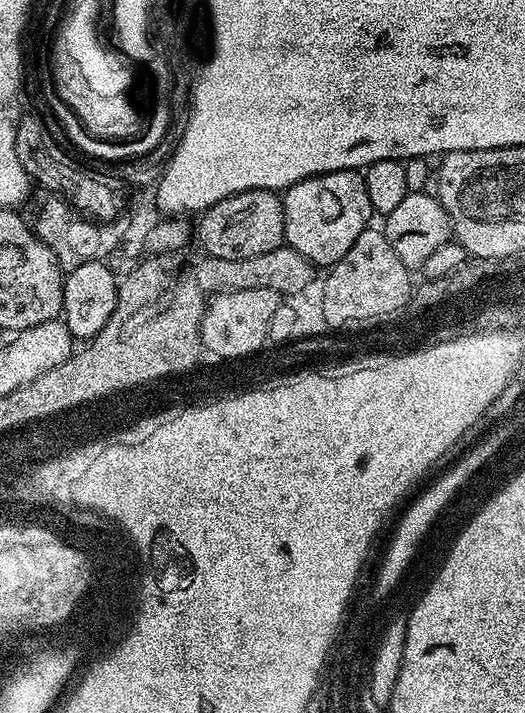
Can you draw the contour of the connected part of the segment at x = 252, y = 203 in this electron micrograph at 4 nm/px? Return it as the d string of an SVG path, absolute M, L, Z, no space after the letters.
M265 188L235 192L210 206L199 217L200 225L194 232L200 235L199 247L214 258L241 260L281 247L284 239L284 201L276 192Z

